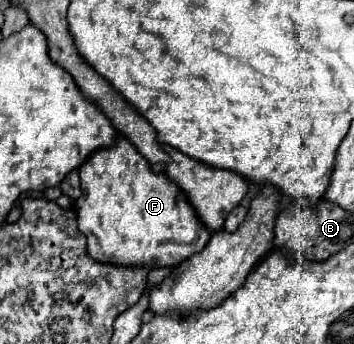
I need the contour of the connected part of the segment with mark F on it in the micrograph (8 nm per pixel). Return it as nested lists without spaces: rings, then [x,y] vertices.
[[[119,136],[109,148],[99,148],[95,154],[91,154],[89,160],[79,166],[79,176],[83,194],[77,200],[77,220],[81,232],[87,236],[87,252],[93,260],[119,266],[179,266],[195,252],[201,252],[211,238],[205,224],[201,224],[197,210],[187,200],[187,194],[173,180],[169,180],[169,176],[153,172],[151,164],[125,136]]]

